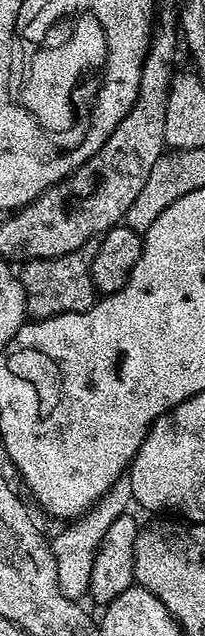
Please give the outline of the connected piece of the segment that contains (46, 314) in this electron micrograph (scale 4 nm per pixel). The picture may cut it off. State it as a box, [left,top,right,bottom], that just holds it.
[21,239,99,320]

